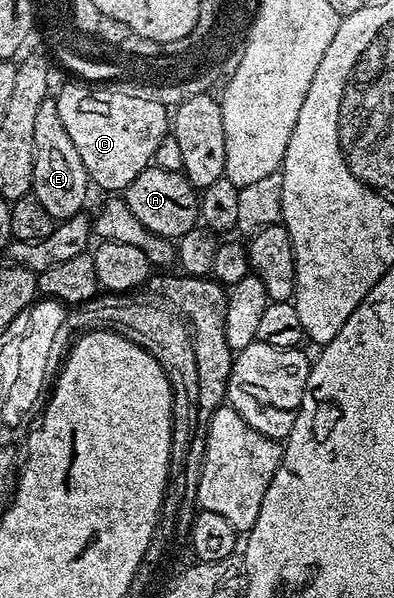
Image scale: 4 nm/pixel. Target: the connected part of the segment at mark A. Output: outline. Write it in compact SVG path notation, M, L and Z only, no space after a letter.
M150 166L124 189L122 199L130 206L134 218L138 218L146 230L159 236L178 238L197 227L200 220L200 196L183 172Z

